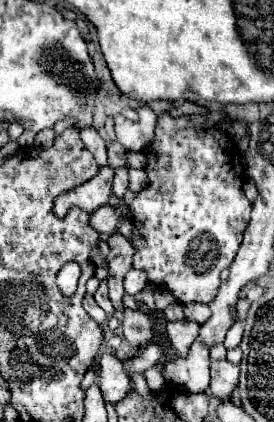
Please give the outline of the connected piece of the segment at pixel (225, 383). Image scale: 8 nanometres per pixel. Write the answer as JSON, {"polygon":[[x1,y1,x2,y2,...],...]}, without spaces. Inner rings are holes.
{"polygon":[[228,360,210,364,210,392,220,400,230,400,232,390,238,384,238,366]]}

